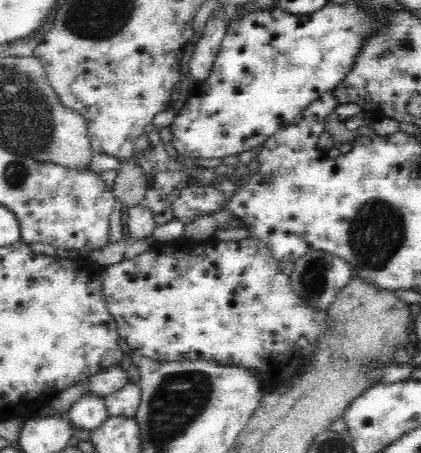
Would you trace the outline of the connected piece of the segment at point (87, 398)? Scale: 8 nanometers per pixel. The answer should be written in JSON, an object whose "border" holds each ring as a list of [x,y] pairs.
{"border":[[[85,393],[72,404],[66,416],[76,428],[94,430],[109,416],[105,397]]]}

